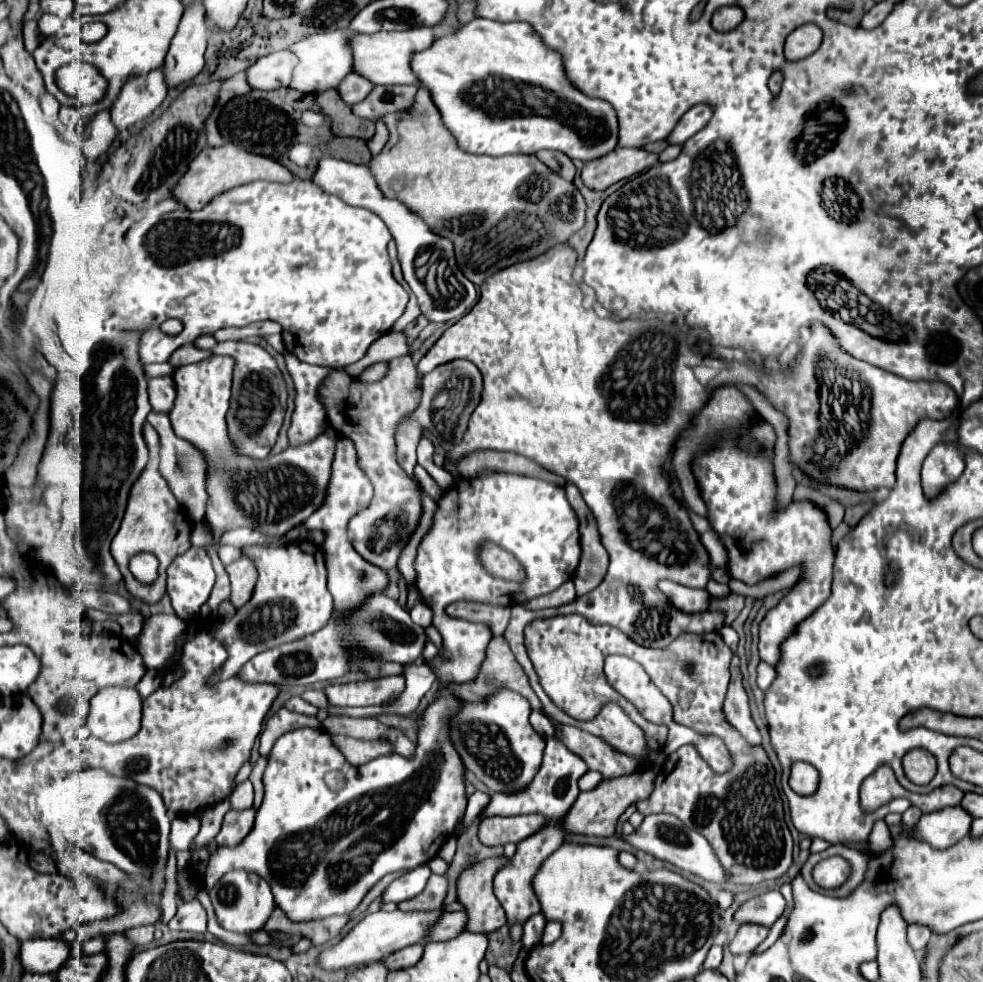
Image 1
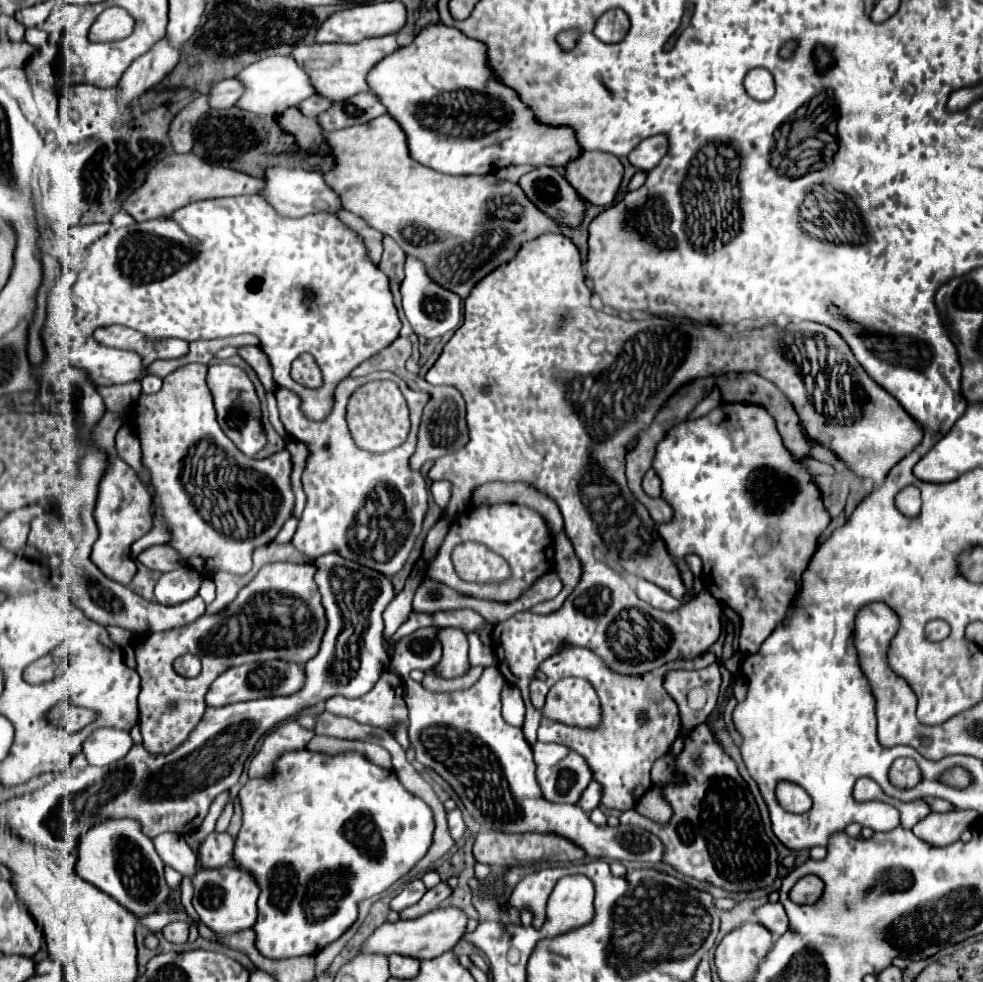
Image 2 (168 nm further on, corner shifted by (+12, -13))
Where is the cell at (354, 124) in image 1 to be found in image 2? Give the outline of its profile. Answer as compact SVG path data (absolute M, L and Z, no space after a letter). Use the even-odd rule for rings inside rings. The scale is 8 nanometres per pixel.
M295 106L287 108L285 114L277 116L277 124L283 132L295 136L295 144L301 150L305 150L309 154L313 154L315 150L327 150L329 152L327 144L323 142L323 136L321 136L323 132L321 132L319 122L315 118L303 116L299 112L299 108L295 108Z

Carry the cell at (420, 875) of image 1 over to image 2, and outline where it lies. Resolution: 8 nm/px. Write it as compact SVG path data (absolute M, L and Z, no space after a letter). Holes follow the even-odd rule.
M421 880L409 882L409 884L403 888L403 892L391 900L391 910L401 912L403 908L407 908L407 906L419 902L425 892L427 892L427 888L425 888L425 884L423 884Z

